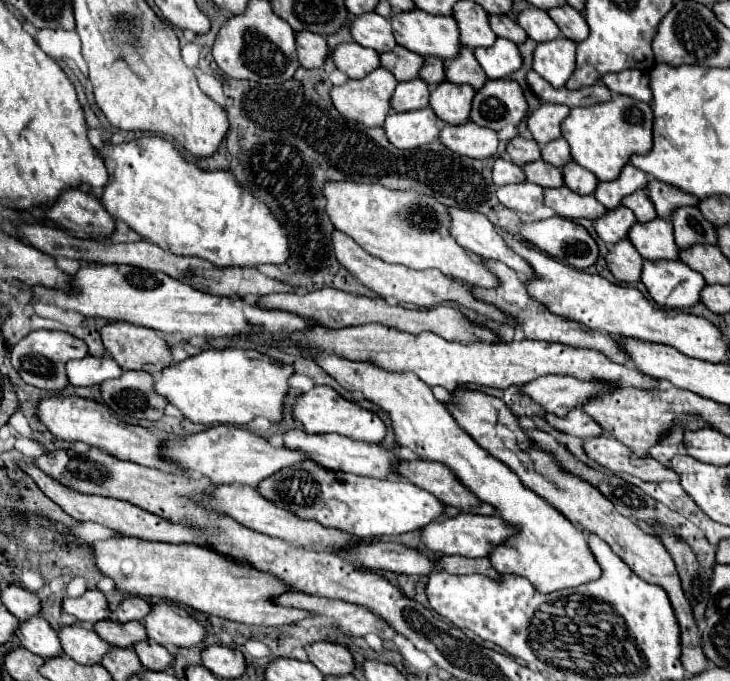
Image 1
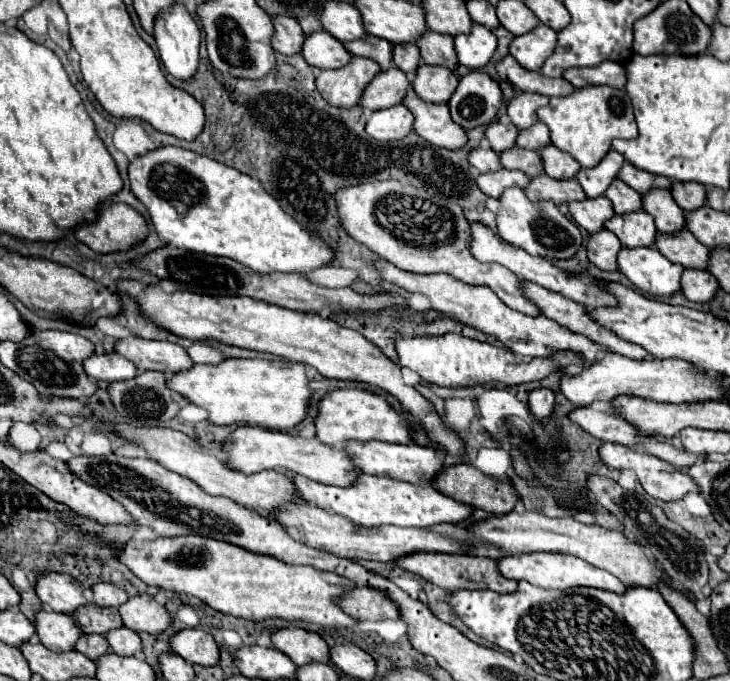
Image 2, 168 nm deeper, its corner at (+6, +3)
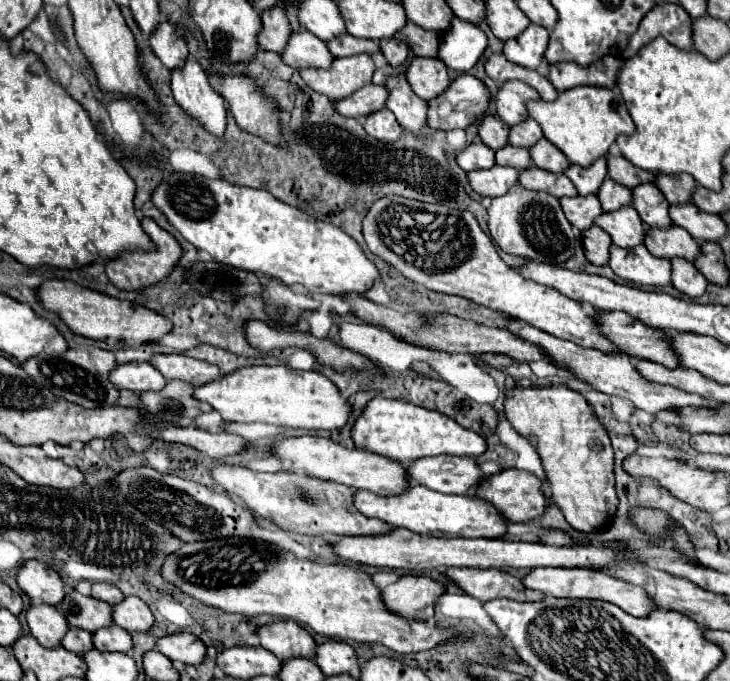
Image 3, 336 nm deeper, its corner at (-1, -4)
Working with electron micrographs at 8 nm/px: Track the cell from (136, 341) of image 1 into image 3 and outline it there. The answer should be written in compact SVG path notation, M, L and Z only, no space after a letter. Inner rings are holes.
M162 354L150 360L166 380L184 380L198 386L204 386L218 378L220 368L210 362L202 362L184 354Z

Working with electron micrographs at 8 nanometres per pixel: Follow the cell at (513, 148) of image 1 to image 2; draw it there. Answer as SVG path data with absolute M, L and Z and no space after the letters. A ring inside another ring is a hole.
M495 121L487 127L485 137L487 137L489 145L493 147L493 151L501 153L503 149L511 149L517 145L517 133L519 133L519 129L513 123Z

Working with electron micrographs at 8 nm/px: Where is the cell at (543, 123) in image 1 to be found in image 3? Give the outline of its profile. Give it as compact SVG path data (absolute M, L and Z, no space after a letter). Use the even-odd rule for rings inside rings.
M508 80L500 86L500 90L494 96L496 112L508 126L520 124L524 118L528 118L526 102L538 100L538 98L540 98L538 92L530 88L528 84L518 82L518 80Z

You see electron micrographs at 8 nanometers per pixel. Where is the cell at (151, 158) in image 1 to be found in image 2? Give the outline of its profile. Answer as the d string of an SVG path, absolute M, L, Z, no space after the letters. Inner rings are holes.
M165 145L135 157L129 163L129 181L133 195L149 211L159 239L167 245L231 257L255 273L301 273L333 259L333 251L293 221L259 181L209 157Z

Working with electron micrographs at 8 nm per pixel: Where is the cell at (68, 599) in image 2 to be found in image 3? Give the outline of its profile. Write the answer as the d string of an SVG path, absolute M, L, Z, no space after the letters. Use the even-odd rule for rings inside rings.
M26 560L18 570L20 590L34 602L58 606L64 598L64 584L48 564L38 560Z

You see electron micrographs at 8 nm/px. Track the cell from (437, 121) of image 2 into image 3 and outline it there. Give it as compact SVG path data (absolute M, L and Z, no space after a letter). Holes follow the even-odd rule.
M398 74L398 76L388 76L386 82L384 82L386 90L388 90L388 100L386 100L386 108L390 108L398 120L398 124L420 136L420 138L426 138L428 132L426 132L426 110L428 110L428 104L424 100L420 100L410 84L406 82L404 74Z

